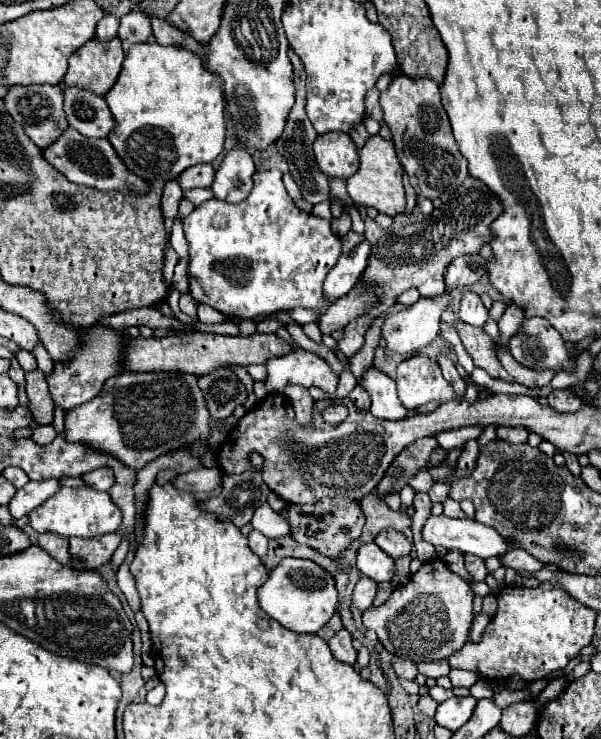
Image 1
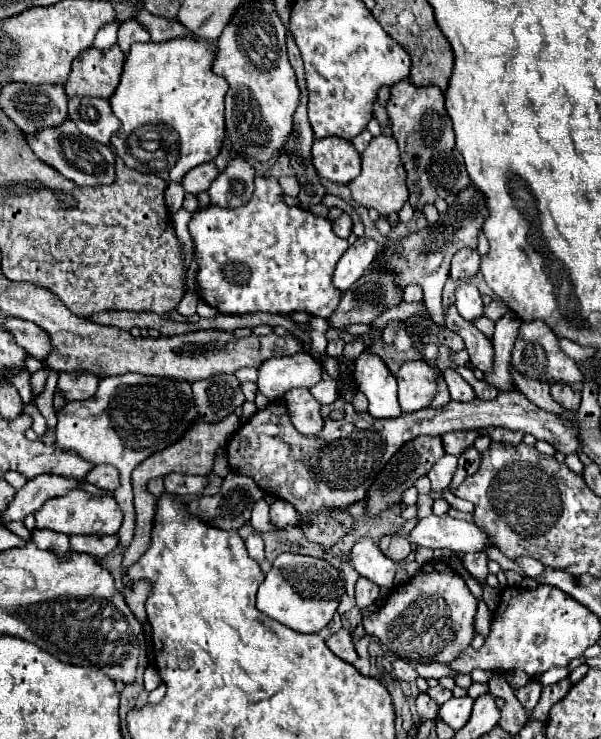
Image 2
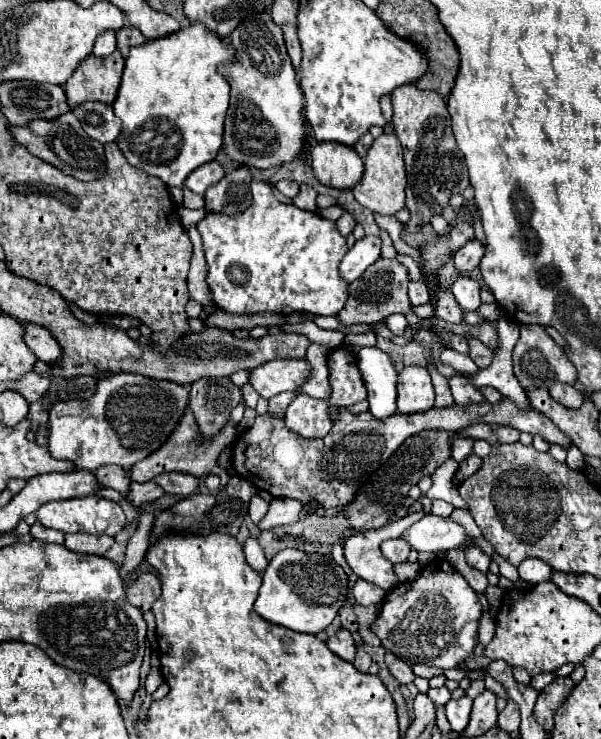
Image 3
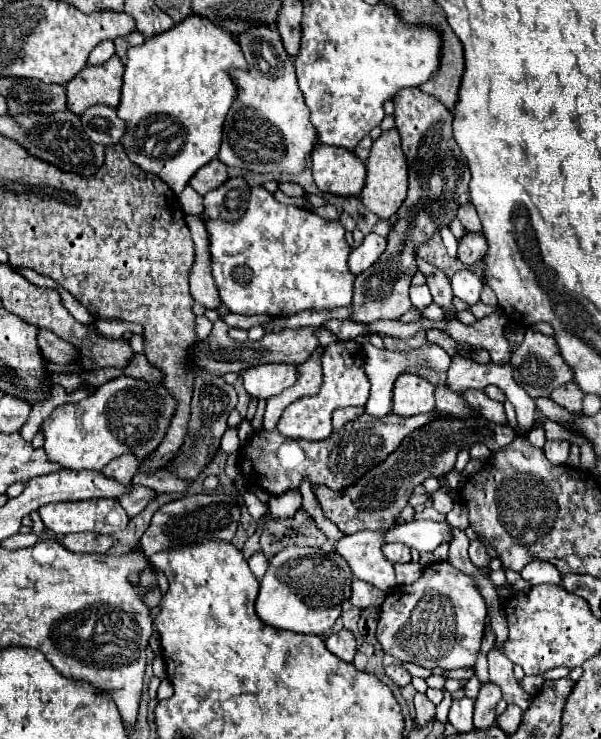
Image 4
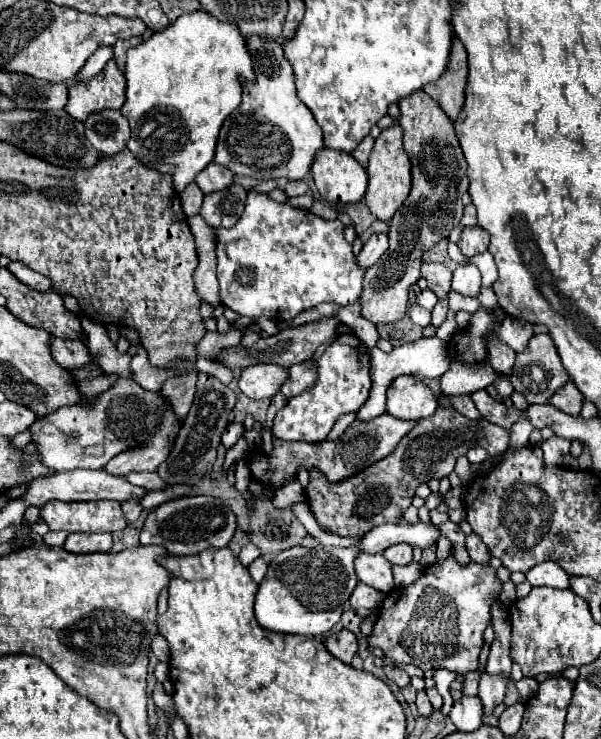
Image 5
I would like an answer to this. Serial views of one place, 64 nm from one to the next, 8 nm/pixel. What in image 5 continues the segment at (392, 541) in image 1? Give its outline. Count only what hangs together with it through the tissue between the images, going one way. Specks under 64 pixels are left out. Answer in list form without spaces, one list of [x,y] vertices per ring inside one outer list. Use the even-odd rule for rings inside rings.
[[[394,544],[392,548],[386,548],[384,558],[386,558],[390,564],[402,564],[402,566],[406,566],[406,564],[412,562],[412,546]]]

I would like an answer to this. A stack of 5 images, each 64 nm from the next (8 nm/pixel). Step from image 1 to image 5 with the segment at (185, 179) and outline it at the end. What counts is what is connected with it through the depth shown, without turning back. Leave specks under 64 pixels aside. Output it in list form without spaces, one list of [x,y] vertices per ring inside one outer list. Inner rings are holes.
[[[212,162],[194,178],[194,182],[204,194],[210,194],[210,192],[230,186],[234,182],[234,174],[228,168],[222,168],[220,164]]]

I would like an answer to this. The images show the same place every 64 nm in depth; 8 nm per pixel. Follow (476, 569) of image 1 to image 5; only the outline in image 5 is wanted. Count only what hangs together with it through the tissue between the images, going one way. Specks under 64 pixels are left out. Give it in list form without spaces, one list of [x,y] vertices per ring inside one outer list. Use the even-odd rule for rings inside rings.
[[[470,534],[468,538],[466,538],[466,548],[468,548],[468,552],[470,552],[470,558],[474,560],[474,562],[478,562],[478,564],[488,564],[490,562],[490,550],[486,548],[486,544],[476,536],[476,534]]]

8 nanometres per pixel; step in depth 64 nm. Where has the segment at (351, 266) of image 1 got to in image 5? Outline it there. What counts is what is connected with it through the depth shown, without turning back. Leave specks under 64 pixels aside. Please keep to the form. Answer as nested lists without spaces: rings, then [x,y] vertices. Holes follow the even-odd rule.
[[[372,234],[366,244],[362,246],[360,254],[356,256],[356,264],[360,268],[370,268],[372,264],[378,262],[378,258],[386,252],[388,248],[388,236],[386,234]]]

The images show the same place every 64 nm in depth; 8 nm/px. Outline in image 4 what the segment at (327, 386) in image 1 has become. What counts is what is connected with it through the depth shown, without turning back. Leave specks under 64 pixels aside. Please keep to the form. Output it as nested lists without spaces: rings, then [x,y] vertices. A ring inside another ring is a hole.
[[[260,364],[242,372],[244,388],[256,398],[272,398],[296,382],[298,366],[292,364]]]

